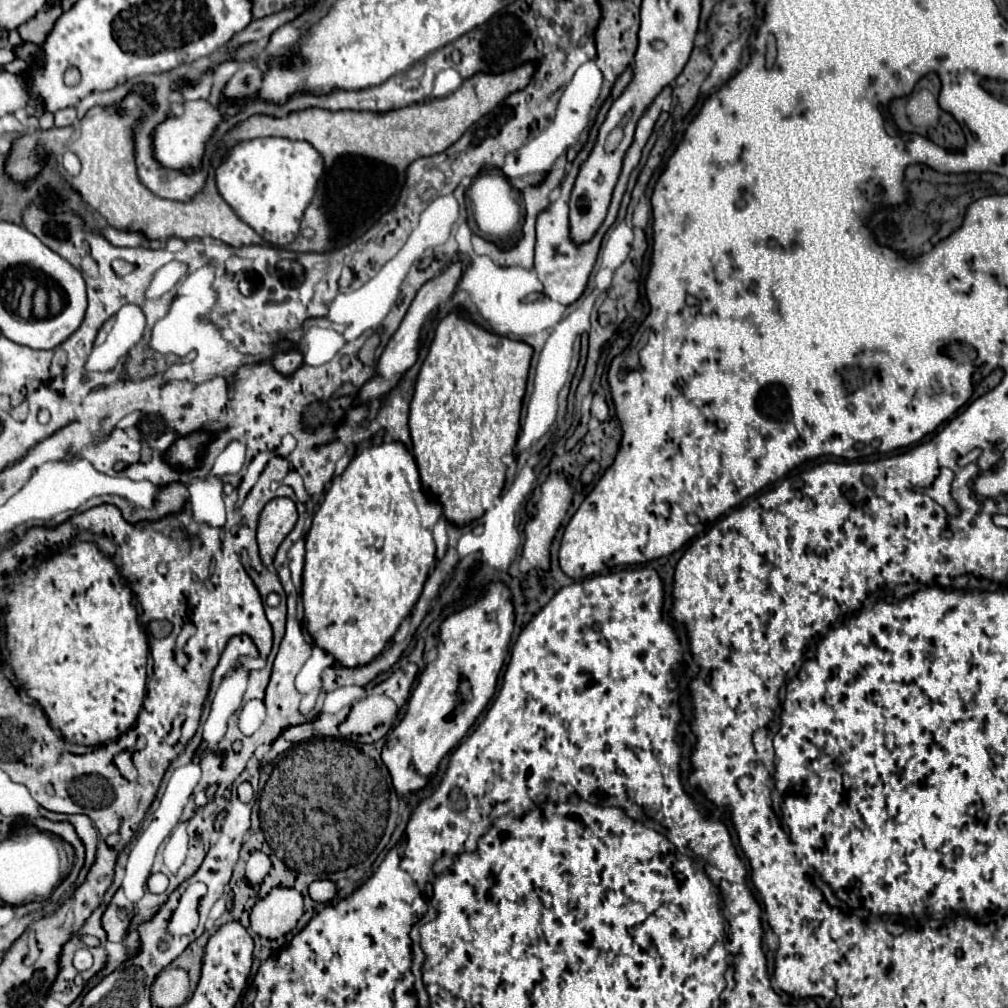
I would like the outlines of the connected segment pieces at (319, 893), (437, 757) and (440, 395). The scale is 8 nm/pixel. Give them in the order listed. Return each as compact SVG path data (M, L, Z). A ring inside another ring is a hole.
M322 879L322 881L314 881L314 883L310 885L310 897L312 897L314 901L318 901L318 903L328 903L328 901L332 901L332 897L336 897L336 893L338 893L338 885L336 885L334 881Z
M490 583L486 595L474 605L452 613L440 627L438 657L420 675L402 721L388 733L382 761L390 771L392 785L400 799L422 791L430 775L438 773L440 761L450 753L474 725L492 699L504 665L510 635L514 629L514 605L504 583ZM460 681L468 683L466 695L458 691Z
M456 311L446 315L436 327L436 337L418 373L410 403L410 435L422 489L430 499L434 497L438 501L444 517L452 525L468 525L482 517L504 489L506 465L502 463L502 457L512 453L516 445L530 359L530 345L488 333L476 323L462 319Z

